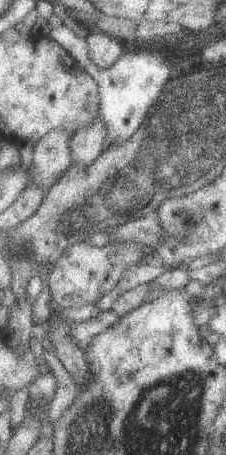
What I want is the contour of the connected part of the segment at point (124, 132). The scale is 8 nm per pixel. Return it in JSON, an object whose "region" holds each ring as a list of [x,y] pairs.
{"region":[[[64,25],[50,32],[52,38],[62,44],[69,54],[77,60],[88,73],[101,85],[101,120],[109,129],[107,145],[124,145],[128,143],[145,123],[147,115],[153,111],[158,100],[162,97],[165,85],[169,83],[174,74],[178,74],[178,66],[182,61],[176,54],[170,52],[170,48],[158,49],[156,52],[138,50],[126,52],[125,56],[113,68],[99,68],[92,59],[89,51],[87,37],[78,36],[74,28]]]}

